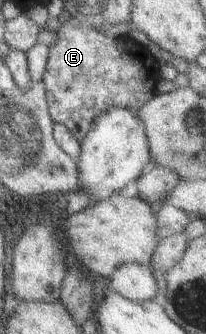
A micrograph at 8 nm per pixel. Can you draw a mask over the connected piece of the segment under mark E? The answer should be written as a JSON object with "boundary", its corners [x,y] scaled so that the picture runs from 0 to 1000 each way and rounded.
{"boundary":[[[330,54],[267,96],[262,129],[228,141],[214,171],[218,210],[204,249],[243,350],[262,368],[301,371],[383,425],[408,416],[451,356],[539,320],[675,323],[757,281],[757,251],[777,249],[762,207],[767,174],[738,171],[709,138],[617,108],[539,114],[490,105],[471,84],[369,54]]]}

